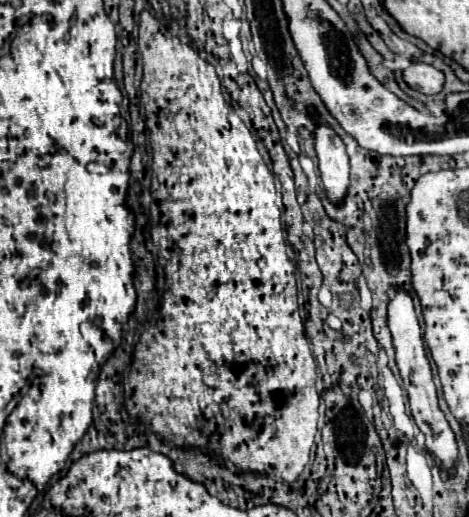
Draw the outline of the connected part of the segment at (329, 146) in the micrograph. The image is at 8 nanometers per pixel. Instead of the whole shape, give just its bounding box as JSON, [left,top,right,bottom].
[316,122,350,204]

